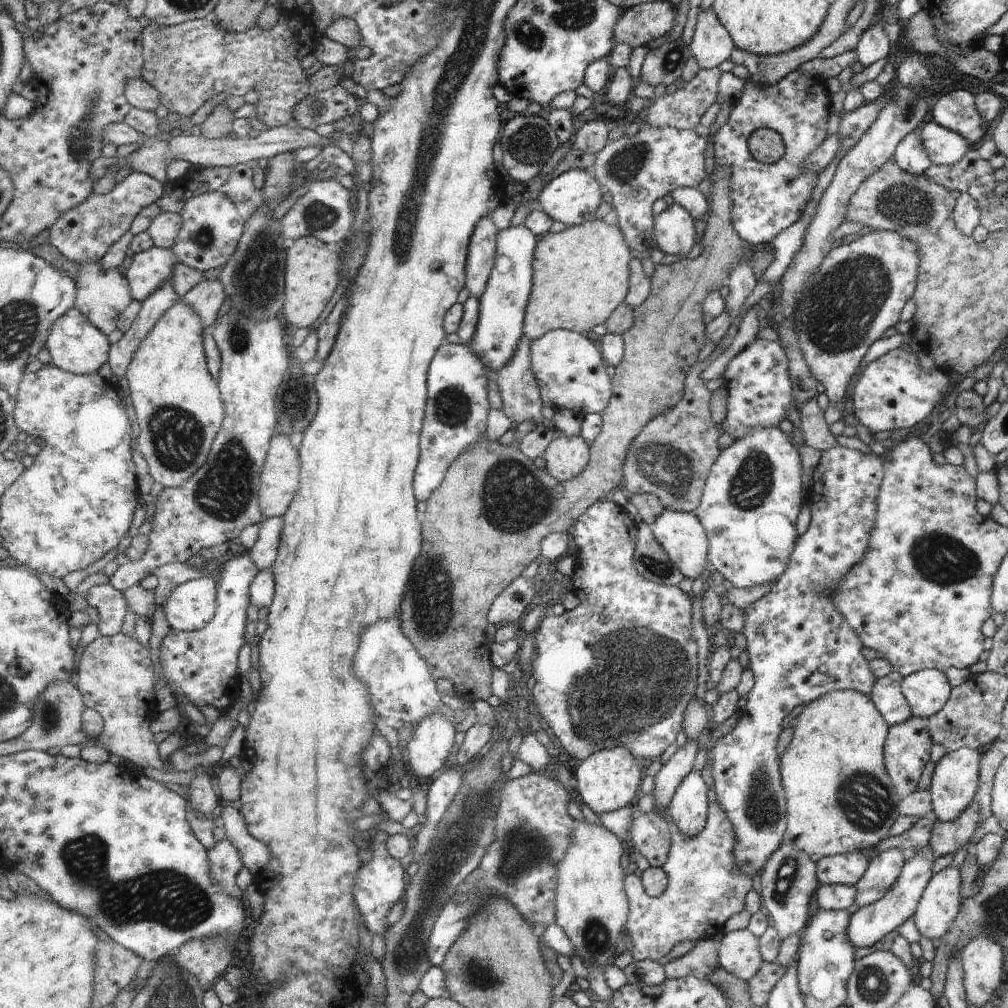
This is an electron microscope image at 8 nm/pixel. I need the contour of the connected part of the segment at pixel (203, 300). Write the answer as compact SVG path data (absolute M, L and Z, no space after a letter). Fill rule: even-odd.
M217 278L204 279L183 297L183 301L194 306L194 310L204 319L204 324L213 328L226 302L226 288Z

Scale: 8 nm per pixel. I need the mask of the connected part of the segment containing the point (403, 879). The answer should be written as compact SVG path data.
M385 831L374 832L370 835L373 841L373 859L364 864L364 870L358 878L356 884L356 900L360 904L361 910L364 912L364 917L367 921L367 927L372 934L380 934L386 936L390 932L391 927L388 927L388 915L392 912L394 905L403 902L407 893L410 880L407 878L407 863L400 859L394 858L390 854L388 848L389 835Z

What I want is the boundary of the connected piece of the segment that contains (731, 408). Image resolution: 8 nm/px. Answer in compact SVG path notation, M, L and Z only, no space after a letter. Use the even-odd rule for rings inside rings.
M757 339L738 352L729 362L723 374L728 390L726 416L720 422L724 432L732 438L748 436L756 426L778 426L790 408L797 408L792 398L792 381L788 374L788 356L778 341Z

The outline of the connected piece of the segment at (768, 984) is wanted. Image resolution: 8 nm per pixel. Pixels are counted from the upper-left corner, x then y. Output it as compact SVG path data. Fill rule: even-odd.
M763 961L760 970L748 981L748 994L756 1007L766 1007L772 989L784 974L786 966Z

